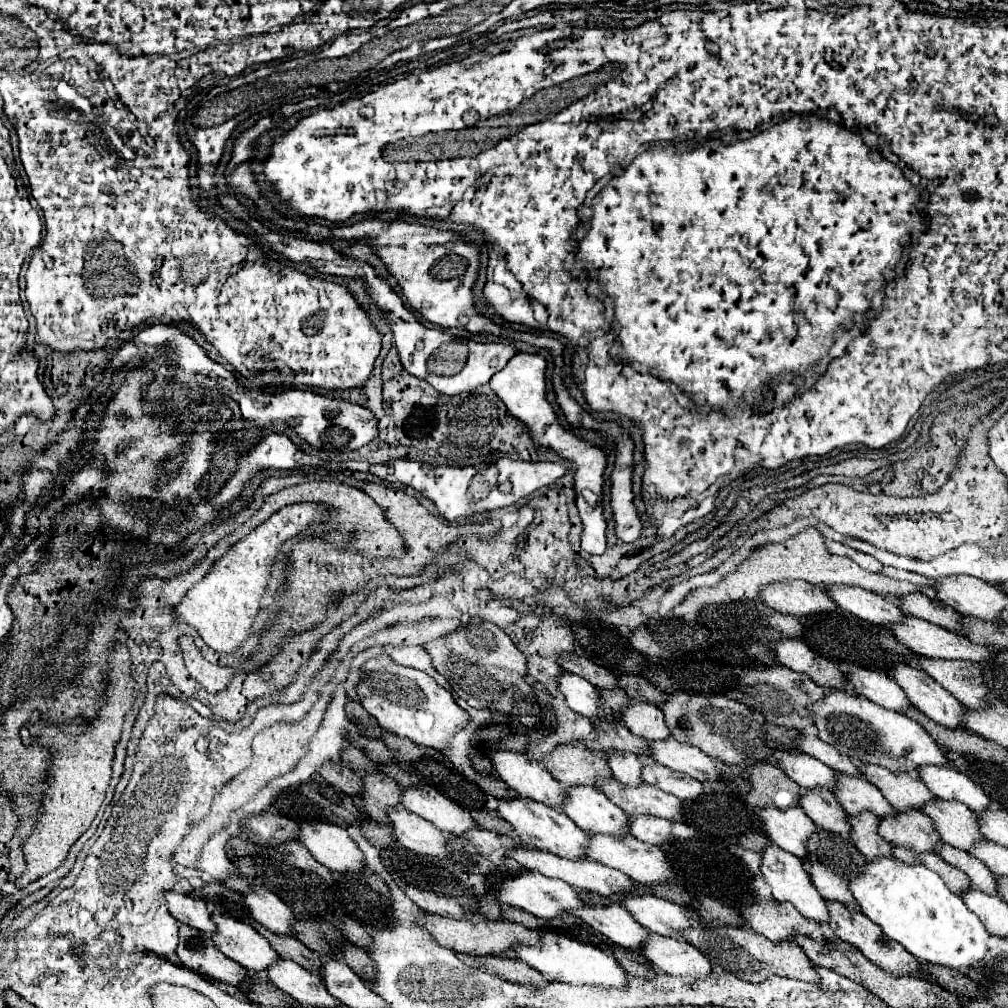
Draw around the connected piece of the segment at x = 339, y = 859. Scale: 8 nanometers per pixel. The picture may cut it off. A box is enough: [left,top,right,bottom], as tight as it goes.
[300,823,366,873]

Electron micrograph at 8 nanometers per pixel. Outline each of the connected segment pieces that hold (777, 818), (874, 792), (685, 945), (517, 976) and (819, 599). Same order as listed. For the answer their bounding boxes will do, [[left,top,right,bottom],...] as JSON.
[[758,807,818,861],[834,773,898,819],[642,935,712,979],[458,953,550,987],[762,581,838,617]]

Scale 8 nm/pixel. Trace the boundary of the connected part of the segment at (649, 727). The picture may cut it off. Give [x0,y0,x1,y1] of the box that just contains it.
[622,701,672,741]

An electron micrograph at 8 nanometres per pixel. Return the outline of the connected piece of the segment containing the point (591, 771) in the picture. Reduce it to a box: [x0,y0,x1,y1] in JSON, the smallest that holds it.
[544,747,614,787]

